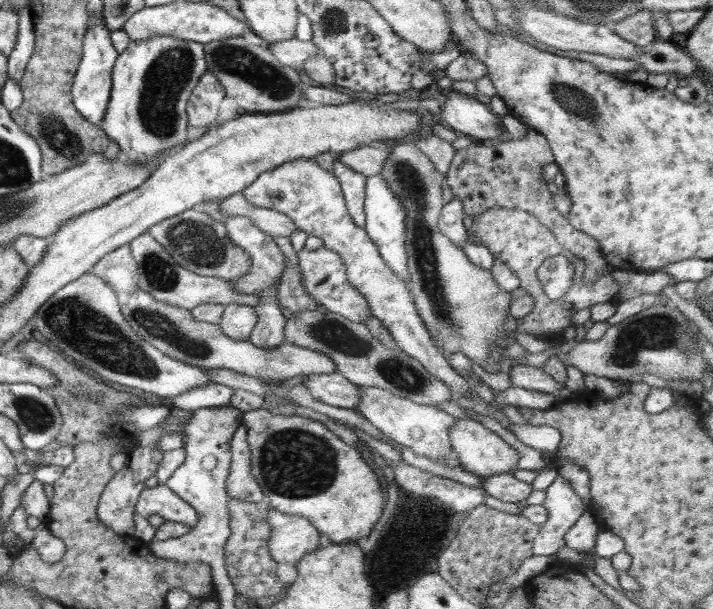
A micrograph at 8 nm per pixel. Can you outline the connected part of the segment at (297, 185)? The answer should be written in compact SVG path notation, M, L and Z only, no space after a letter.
M310 158L290 160L260 174L242 192L242 196L258 208L272 208L283 212L307 236L318 236L324 247L340 256L349 282L364 295L371 308L371 314L382 320L384 327L388 328L390 335L394 337L397 348L418 360L431 375L443 380L455 398L468 392L469 382L449 365L444 352L432 341L416 310L413 295L407 284L384 263L378 247L366 231L353 222L335 174L326 172L316 160Z

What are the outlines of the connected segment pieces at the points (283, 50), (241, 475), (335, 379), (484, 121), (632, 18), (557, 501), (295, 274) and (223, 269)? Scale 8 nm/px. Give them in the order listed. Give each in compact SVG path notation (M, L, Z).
M296 37L280 42L268 42L269 51L286 66L303 68L305 60L320 52L312 41L298 40Z
M240 424L231 438L231 464L226 479L227 494L244 502L262 502L267 499L250 471L251 454L247 441L247 428Z
M340 373L309 375L302 383L317 400L340 408L356 409L359 404L359 386Z
M450 91L440 109L442 122L452 126L452 132L494 143L498 140L503 126L501 119L475 97L463 92Z
M643 8L618 22L610 22L608 26L636 46L650 46L651 42L657 40L657 32L654 26L653 16L655 11L651 8Z
M557 476L545 490L543 505L547 508L547 519L539 527L533 540L533 554L536 556L554 555L565 545L564 534L574 526L585 510L585 502L570 486L568 480Z
M282 235L273 236L274 242L280 247L280 252L286 260L285 271L275 291L275 298L280 300L281 308L288 308L294 314L298 310L317 310L321 304L308 294L301 280L299 259L293 250L291 239Z
M197 208L189 209L177 216L162 220L148 230L163 247L170 257L180 267L195 272L200 276L216 277L230 282L237 281L241 276L247 275L252 268L251 257L240 246L233 243L228 236L224 224L212 220L204 211Z

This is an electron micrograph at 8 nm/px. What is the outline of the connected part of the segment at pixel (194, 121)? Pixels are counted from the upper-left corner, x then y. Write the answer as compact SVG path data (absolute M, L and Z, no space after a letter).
M207 70L190 93L186 105L188 124L196 128L212 126L218 118L220 102L224 97L225 88L214 73Z

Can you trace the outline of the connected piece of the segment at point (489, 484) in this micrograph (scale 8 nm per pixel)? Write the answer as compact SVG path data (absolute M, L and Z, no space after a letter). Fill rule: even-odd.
M508 473L485 479L483 489L493 498L498 498L502 502L514 503L525 502L533 491L531 484L522 482Z

